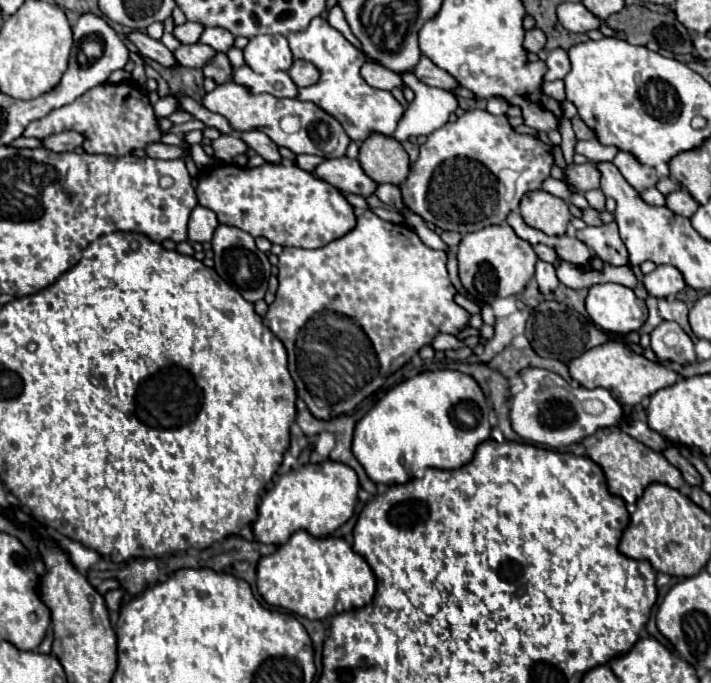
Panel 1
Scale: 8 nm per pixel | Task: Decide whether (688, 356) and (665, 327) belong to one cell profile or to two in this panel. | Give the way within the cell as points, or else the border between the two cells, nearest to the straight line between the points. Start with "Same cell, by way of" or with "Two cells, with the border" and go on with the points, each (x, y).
Same cell, by way of (688, 355), (677, 330)

